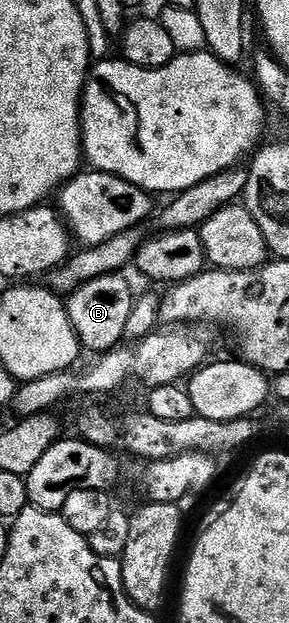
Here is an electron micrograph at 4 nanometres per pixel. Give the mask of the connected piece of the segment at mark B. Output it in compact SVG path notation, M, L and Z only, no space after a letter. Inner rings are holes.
M123 272L102 275L98 279L90 279L86 284L78 286L77 289L67 294L66 304L68 306L68 314L70 315L70 323L80 339L81 346L87 352L89 349L92 355L103 355L108 350L117 348L123 342L120 340L125 340L126 322L130 320L134 292L132 293L132 285L124 276Z

